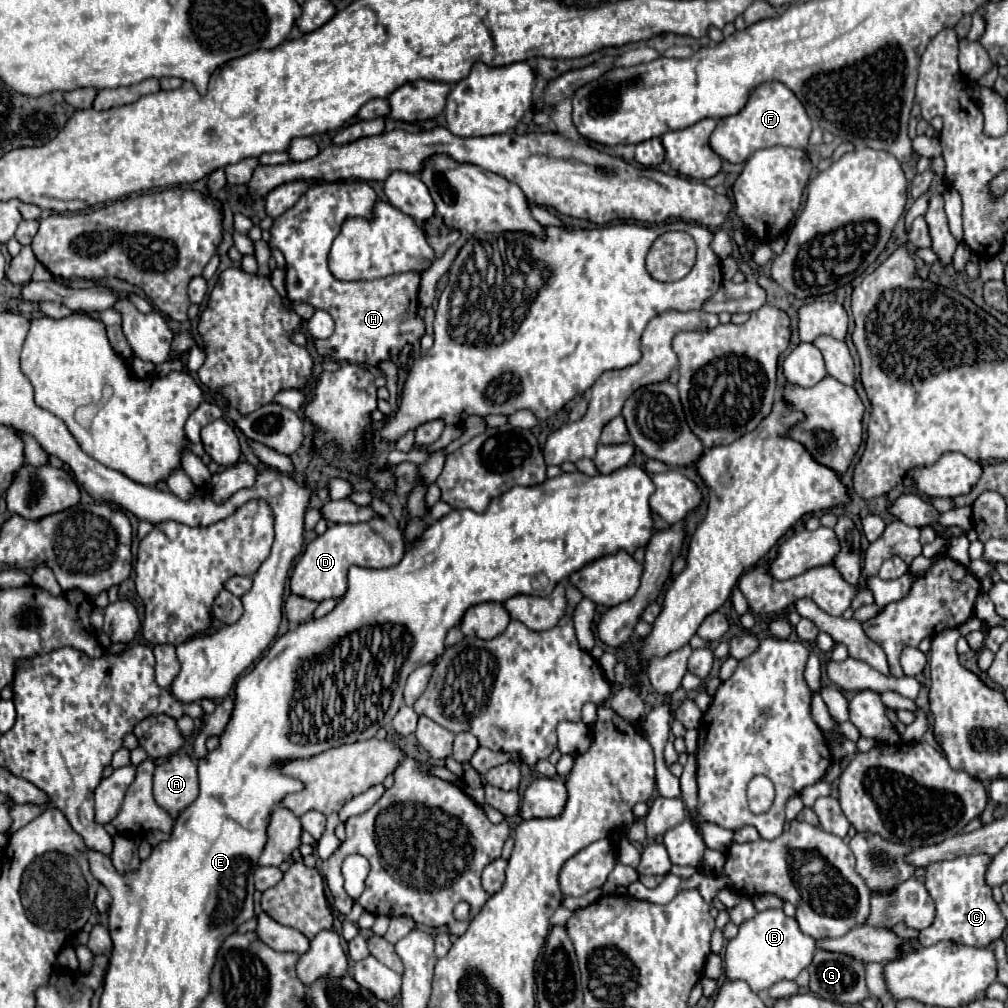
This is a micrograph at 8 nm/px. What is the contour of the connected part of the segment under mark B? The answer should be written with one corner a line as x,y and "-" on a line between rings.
770,908
746,920
738,936
732,938
724,952
724,972
728,980
744,980
754,992
768,990
780,980
794,980
810,966
816,952
816,940
802,934
796,918
788,918
782,908

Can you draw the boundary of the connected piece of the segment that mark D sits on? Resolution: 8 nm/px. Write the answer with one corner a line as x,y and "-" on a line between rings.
380,516
358,524
334,524
322,536
314,538
306,546
306,552
296,562
290,580
292,594
304,596
314,602
322,602
328,598
342,598
342,594
346,594
346,570
350,566
354,564
364,568
396,566
402,560
404,552
406,542
402,530

